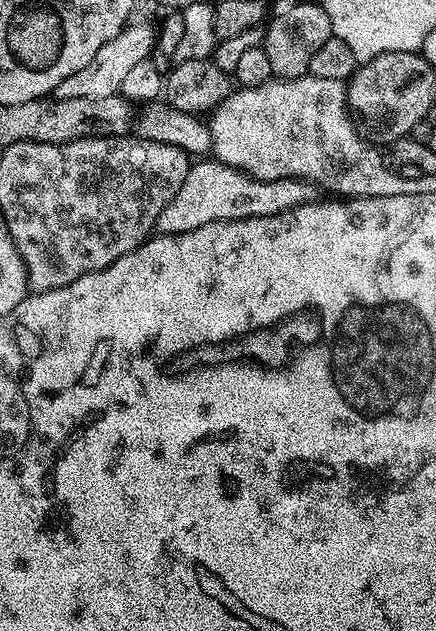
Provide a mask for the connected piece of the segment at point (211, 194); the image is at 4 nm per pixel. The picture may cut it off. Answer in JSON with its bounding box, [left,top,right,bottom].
[154,158,321,236]

